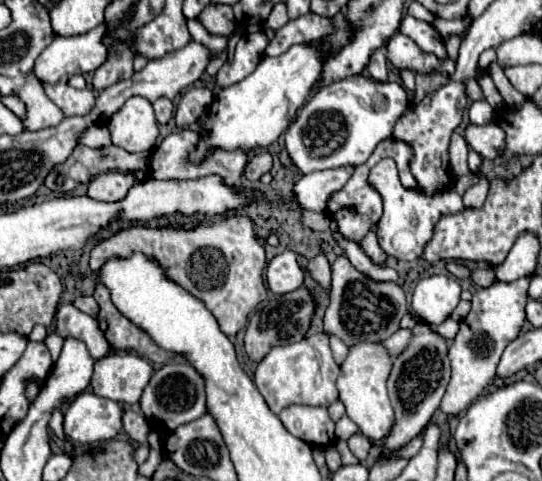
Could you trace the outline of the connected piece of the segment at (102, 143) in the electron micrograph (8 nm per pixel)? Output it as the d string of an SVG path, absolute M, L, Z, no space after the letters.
M99 124L95 128L87 128L87 132L83 132L81 136L81 142L89 148L105 148L111 144L111 138L109 138L109 130L107 126Z

